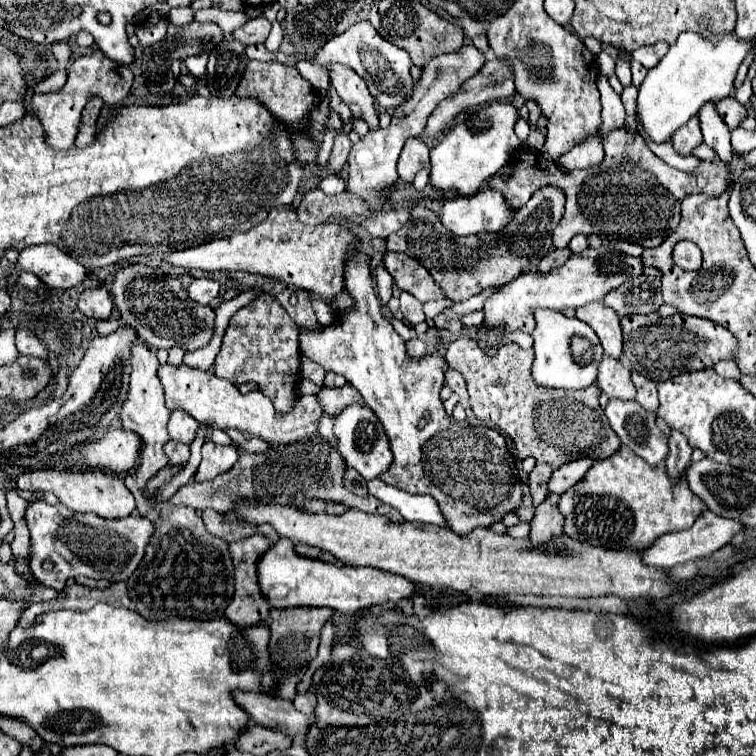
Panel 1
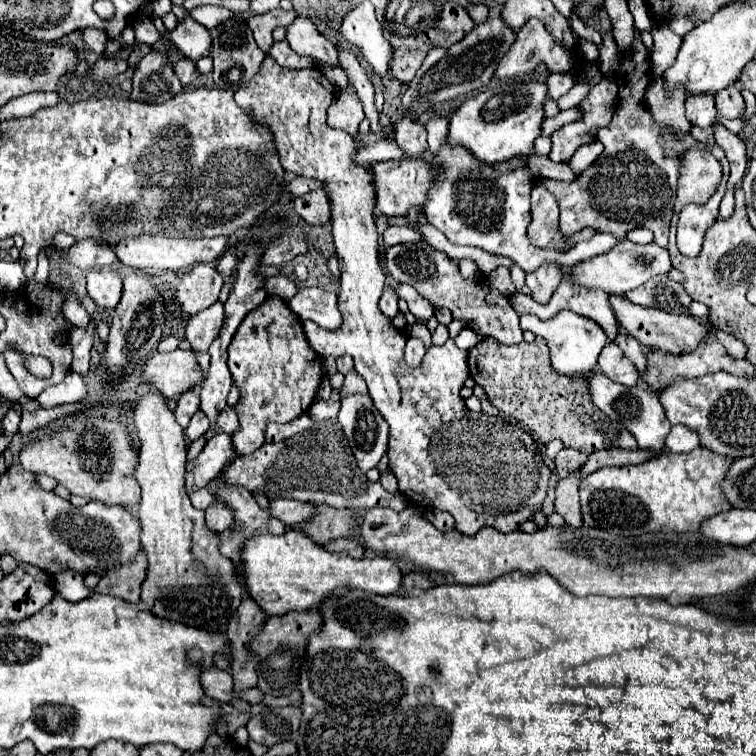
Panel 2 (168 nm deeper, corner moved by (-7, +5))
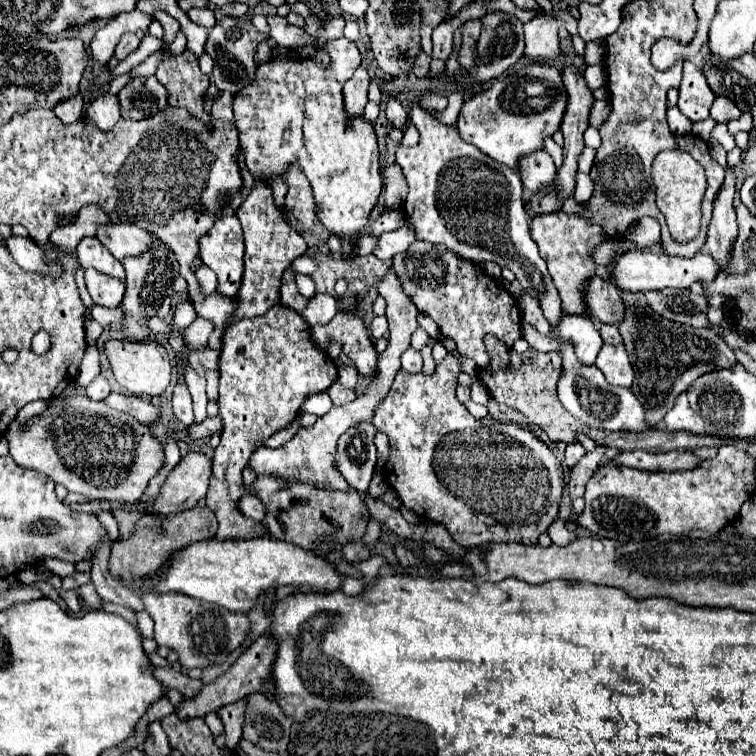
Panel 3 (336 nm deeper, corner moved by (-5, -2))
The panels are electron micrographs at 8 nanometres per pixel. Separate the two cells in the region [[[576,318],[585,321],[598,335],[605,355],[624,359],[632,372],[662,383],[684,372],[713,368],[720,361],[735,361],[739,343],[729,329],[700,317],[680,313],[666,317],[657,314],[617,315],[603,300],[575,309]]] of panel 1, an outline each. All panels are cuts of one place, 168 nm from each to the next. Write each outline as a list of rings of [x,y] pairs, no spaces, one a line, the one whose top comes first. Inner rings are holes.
[[[603,300],[583,305],[575,310],[576,318],[585,321],[598,335],[604,354],[614,359],[624,359],[623,333],[616,311],[604,305]]]
[[[680,313],[666,317],[634,314],[620,317],[623,356],[632,372],[662,383],[684,372],[713,368],[720,361],[735,361],[739,343],[729,329],[700,317]]]

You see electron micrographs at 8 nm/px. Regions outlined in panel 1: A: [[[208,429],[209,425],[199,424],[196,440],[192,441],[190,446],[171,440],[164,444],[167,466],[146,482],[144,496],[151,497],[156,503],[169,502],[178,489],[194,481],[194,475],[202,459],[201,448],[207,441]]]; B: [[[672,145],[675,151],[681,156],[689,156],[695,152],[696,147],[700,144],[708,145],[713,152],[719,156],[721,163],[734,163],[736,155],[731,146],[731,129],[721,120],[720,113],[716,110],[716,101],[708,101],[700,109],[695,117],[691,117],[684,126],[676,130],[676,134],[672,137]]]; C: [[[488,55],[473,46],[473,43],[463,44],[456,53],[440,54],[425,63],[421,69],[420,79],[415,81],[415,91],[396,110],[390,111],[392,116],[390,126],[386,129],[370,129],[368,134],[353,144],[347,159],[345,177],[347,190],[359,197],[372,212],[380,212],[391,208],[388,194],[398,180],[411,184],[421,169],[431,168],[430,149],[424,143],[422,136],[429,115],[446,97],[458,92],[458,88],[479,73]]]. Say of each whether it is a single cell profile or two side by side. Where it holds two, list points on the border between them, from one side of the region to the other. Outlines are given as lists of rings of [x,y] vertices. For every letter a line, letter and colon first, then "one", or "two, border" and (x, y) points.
A: two, border (189, 446), (189, 457), (184, 463), (179, 466), (166, 466)
B: two, border (697, 115), (699, 129), (703, 143)
C: two, border (419, 137), (410, 137), (403, 144), (399, 152), (396, 164), (396, 172), (399, 179)

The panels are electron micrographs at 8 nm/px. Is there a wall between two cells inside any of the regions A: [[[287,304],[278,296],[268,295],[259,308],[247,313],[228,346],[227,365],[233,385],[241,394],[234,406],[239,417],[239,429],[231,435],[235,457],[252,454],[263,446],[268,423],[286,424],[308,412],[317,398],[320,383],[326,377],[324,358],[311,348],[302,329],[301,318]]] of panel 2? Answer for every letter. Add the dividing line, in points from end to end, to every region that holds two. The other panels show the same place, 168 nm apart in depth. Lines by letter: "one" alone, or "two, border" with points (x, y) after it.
A: one

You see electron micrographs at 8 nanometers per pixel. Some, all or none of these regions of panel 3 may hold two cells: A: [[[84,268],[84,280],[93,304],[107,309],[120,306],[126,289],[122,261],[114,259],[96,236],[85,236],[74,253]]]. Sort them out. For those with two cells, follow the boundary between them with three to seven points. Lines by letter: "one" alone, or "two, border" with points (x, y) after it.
A: two, border (84, 268), (90, 266), (101, 273), (123, 280)

